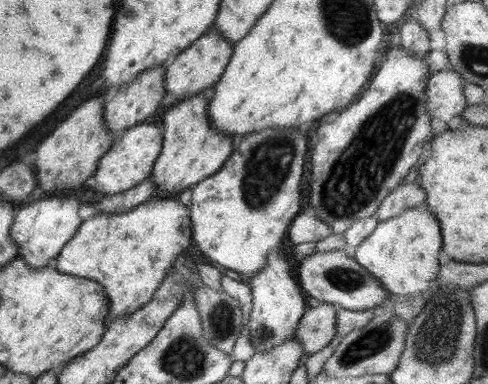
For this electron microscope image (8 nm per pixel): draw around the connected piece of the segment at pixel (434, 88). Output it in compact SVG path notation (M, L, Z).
M453 69L433 72L425 88L426 113L431 118L439 118L446 123L462 114L467 105L463 91L464 83L461 74Z

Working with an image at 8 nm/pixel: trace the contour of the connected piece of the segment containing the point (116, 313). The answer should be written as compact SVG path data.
M150 198L146 202L121 213L96 213L82 221L74 236L65 244L62 251L47 265L58 272L95 280L102 285L108 300L109 312L106 320L133 313L152 300L155 292L174 265L176 257L185 254L192 242L192 223L189 207L173 198Z

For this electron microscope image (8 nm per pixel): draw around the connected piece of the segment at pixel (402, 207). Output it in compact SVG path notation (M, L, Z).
M418 180L412 184L400 184L380 203L375 217L382 222L400 216L407 208L421 206L424 200L426 200L426 192L418 186Z

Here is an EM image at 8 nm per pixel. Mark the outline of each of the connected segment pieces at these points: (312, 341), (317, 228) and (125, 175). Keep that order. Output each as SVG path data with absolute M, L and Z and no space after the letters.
M319 302L306 308L295 330L295 337L302 343L304 353L312 355L330 345L337 334L335 307Z
M309 207L302 213L298 213L289 224L285 242L291 246L307 242L315 243L324 240L332 233L328 224L318 220L316 210Z
M139 123L128 129L113 142L112 147L98 162L93 174L96 186L94 191L105 195L116 195L151 177L153 166L163 148L163 135L154 124Z

